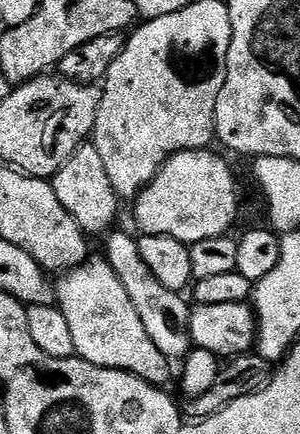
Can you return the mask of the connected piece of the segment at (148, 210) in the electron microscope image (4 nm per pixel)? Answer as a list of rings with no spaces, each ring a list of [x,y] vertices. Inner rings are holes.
[[[197,148],[194,152],[176,152],[169,160],[161,167],[155,174],[155,178],[149,183],[149,185],[141,189],[140,194],[135,197],[135,203],[137,204],[133,208],[133,220],[137,223],[137,232],[143,236],[170,236],[175,238],[179,242],[188,244],[190,246],[203,242],[207,238],[219,238],[226,235],[230,231],[229,227],[237,220],[237,211],[241,208],[241,196],[237,193],[237,180],[233,177],[233,172],[229,169],[229,164],[225,160],[220,160],[219,157],[213,153],[213,150],[206,150],[203,148]]]

